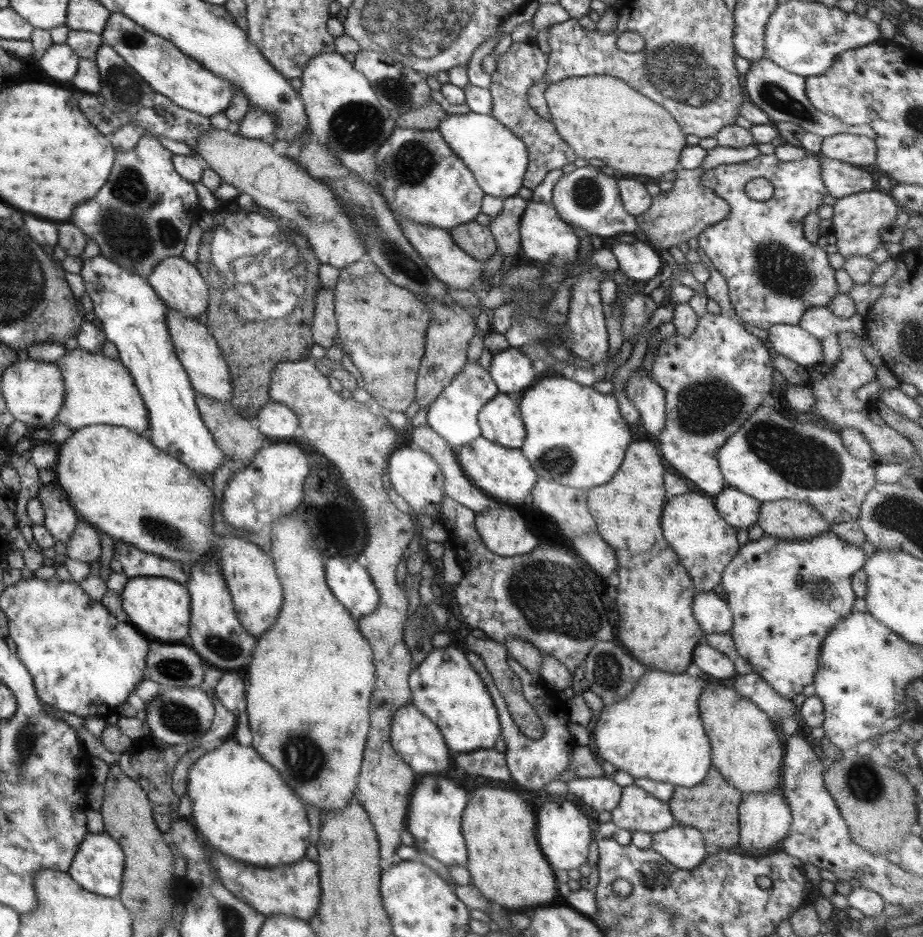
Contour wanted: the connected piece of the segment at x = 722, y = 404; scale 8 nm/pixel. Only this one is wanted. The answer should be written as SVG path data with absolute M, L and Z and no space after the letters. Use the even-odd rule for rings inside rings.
M708 312L697 316L695 330L689 338L675 333L665 339L655 354L649 375L665 393L665 422L654 442L657 443L661 458L679 477L687 478L693 486L697 486L705 498L714 500L727 486L716 459L718 448L748 419L759 404L770 398L774 370L771 364L767 346L761 339L743 329L736 315L725 318L719 313Z

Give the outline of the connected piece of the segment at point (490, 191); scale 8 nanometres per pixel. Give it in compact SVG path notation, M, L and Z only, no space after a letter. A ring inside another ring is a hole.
M467 112L447 115L436 131L463 161L485 195L507 198L517 194L527 168L527 149L507 127L497 122L490 114Z

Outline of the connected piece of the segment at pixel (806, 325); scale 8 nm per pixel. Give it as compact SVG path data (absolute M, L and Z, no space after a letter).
M823 306L808 308L799 320L798 326L817 340L836 334L838 332L849 331L858 336L864 334L864 316L855 313L849 319L837 318L829 309Z

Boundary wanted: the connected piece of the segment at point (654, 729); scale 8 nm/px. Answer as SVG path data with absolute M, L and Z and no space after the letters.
M649 670L645 673L643 678L639 678L639 682L637 682L637 686L633 688L633 692L629 694L629 698L625 698L625 700L621 700L621 702L617 702L617 704L613 704L613 706L603 706L602 712L594 719L594 722L590 728L591 731L591 747L603 758L603 760L607 760L610 762L616 770L622 770L632 776L633 778L646 778L649 780L654 780L655 782L666 782L672 784L674 787L683 787L683 788L691 788L692 786L698 785L700 782L703 782L703 778L705 778L705 774L707 774L707 768L711 766L711 748L709 748L709 739L705 732L703 732L703 726L701 726L701 718L699 718L699 712L697 712L697 706L699 700L699 694L701 694L701 690L704 689L706 685L705 680L697 676L690 676L685 673L682 674L672 674L659 672L657 670Z

